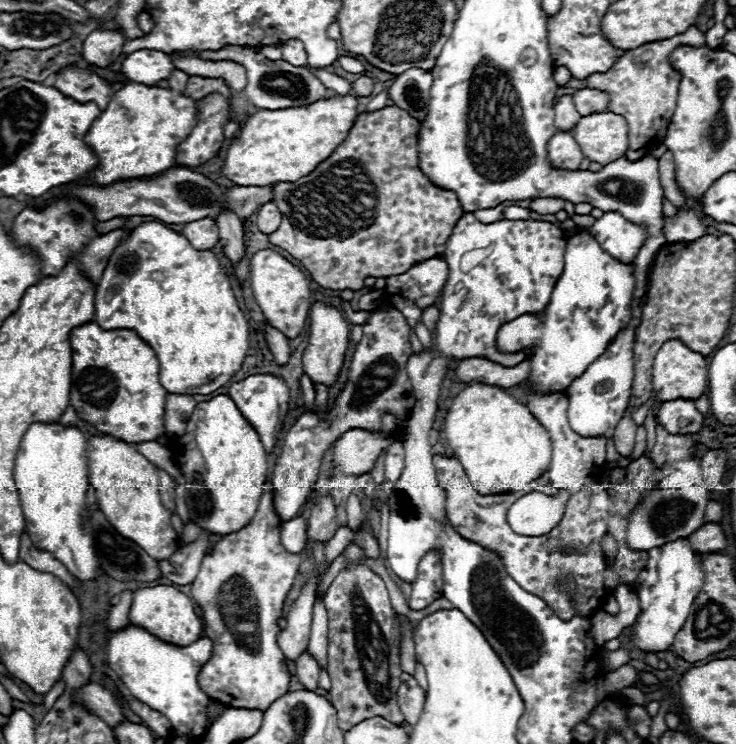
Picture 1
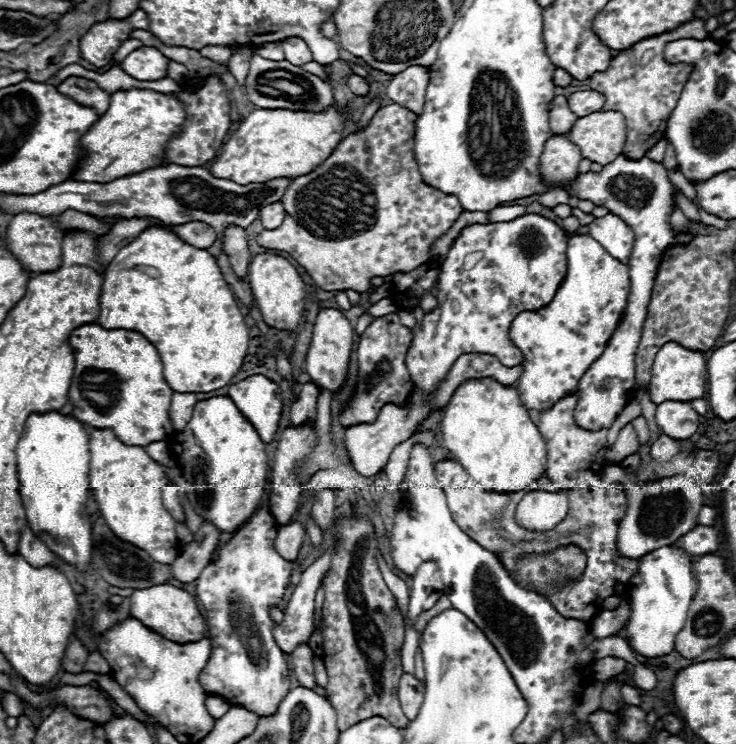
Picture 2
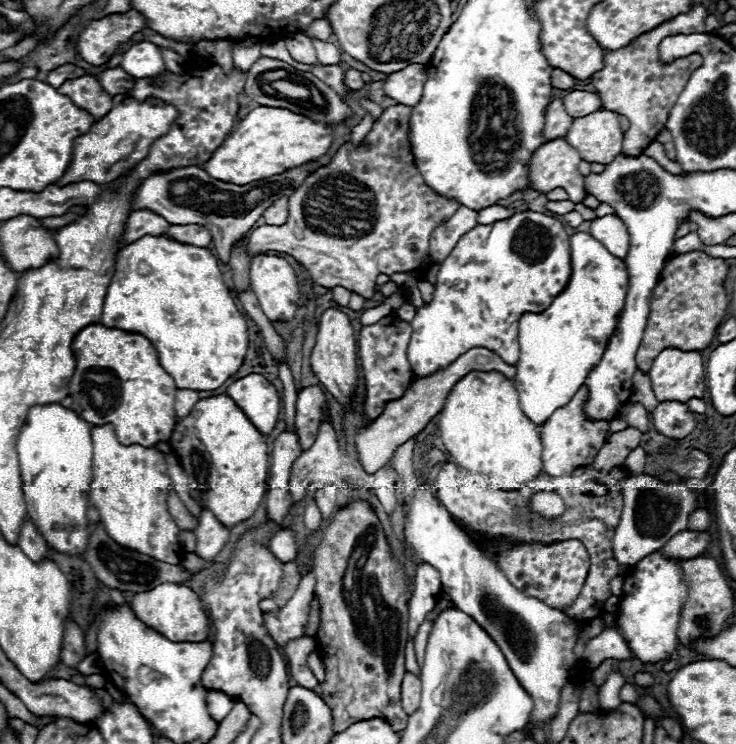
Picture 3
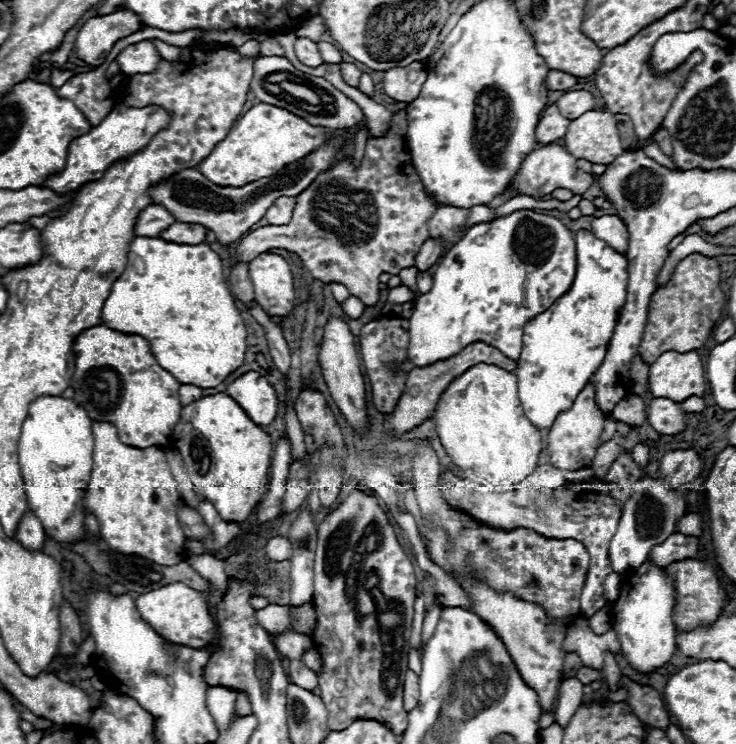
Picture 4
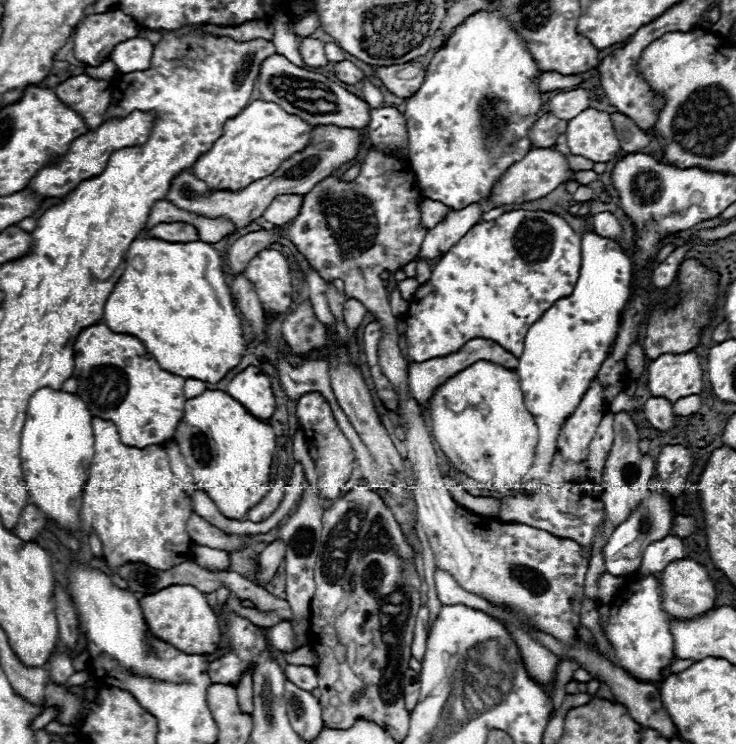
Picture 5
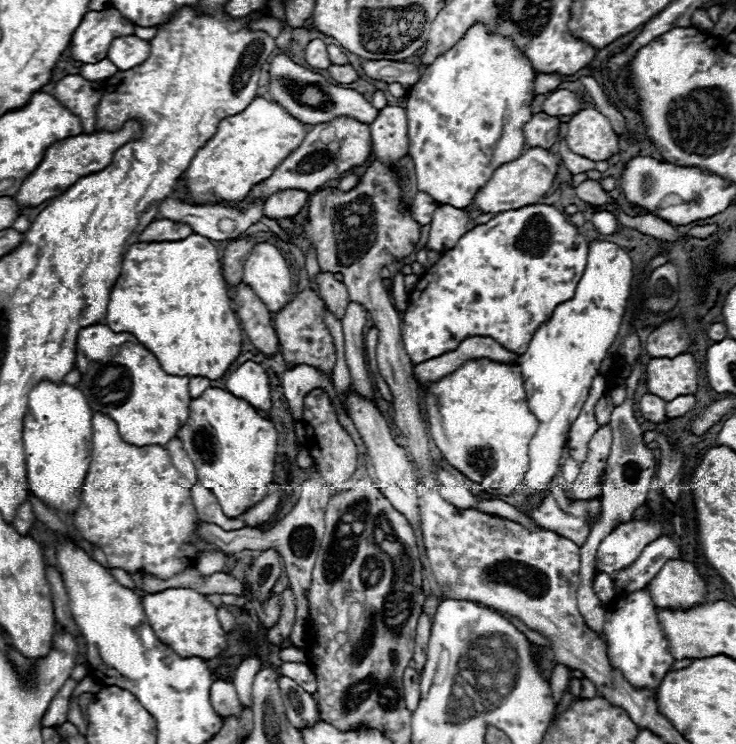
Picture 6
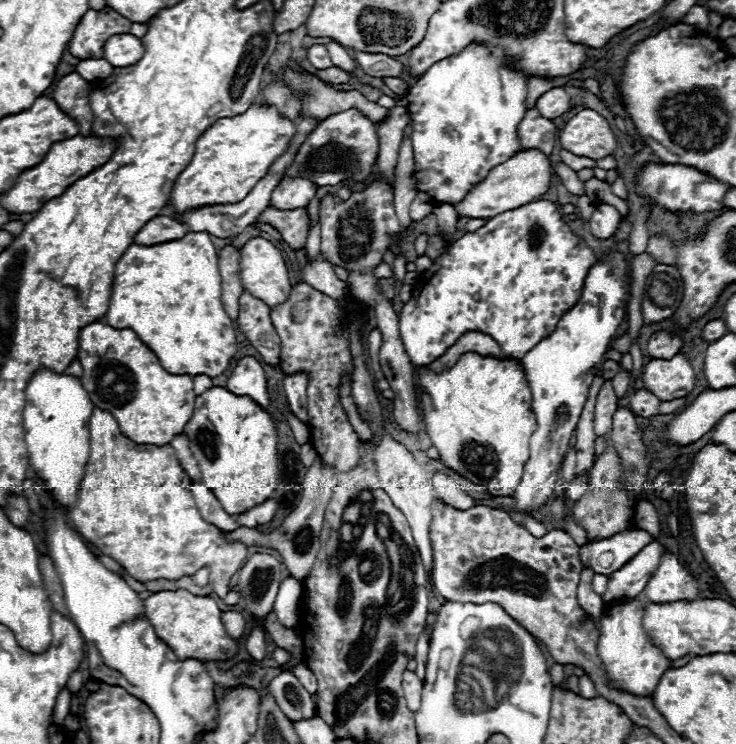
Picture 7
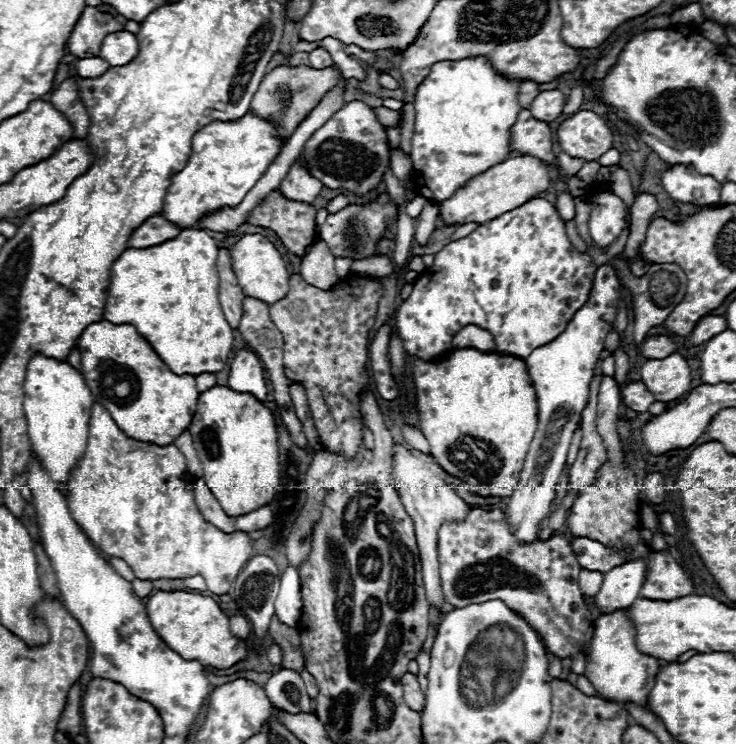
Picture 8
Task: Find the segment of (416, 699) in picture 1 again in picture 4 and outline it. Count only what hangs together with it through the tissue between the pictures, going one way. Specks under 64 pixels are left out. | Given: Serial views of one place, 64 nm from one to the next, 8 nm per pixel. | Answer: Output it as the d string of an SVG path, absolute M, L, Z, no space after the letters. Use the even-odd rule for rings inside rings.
M408 670L406 680L404 680L404 710L406 712L410 712L410 710L414 710L418 706L418 696L420 696L418 676L412 670Z

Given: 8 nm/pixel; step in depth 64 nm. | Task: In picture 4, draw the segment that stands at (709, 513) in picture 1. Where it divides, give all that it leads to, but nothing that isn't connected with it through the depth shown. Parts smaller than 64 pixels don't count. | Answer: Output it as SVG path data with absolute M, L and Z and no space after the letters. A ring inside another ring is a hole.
M686 514L682 518L682 524L678 526L678 532L682 534L688 534L688 536L700 536L702 534L702 516L700 514Z

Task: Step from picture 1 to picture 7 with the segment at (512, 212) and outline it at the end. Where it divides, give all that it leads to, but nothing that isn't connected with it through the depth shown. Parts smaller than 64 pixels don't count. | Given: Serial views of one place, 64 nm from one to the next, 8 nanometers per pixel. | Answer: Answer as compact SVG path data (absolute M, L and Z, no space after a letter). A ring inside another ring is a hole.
M438 204L434 208L434 216L436 216L436 222L438 222L438 232L440 234L450 236L450 234L456 232L458 222L460 222L460 216L454 210L454 206L450 206L450 204Z

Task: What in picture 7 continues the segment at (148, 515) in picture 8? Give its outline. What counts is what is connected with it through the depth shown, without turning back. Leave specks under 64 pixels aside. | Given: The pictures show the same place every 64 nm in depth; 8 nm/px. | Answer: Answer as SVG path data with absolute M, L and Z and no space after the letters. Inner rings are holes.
M94 408L90 416L90 456L78 486L78 504L70 510L76 532L102 554L116 560L136 580L178 580L178 576L194 574L198 568L208 566L214 592L224 598L230 590L230 578L242 568L246 546L224 542L218 536L218 528L202 520L190 488L192 480L176 462L172 446L136 444L120 432L110 412Z

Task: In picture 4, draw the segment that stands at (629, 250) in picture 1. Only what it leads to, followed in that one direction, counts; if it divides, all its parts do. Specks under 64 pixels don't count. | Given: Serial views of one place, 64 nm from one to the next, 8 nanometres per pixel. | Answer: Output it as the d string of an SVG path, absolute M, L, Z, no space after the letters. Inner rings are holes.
M618 216L594 218L592 220L592 232L600 240L604 240L610 248L614 248L616 252L626 254L626 250L628 250L628 230Z

